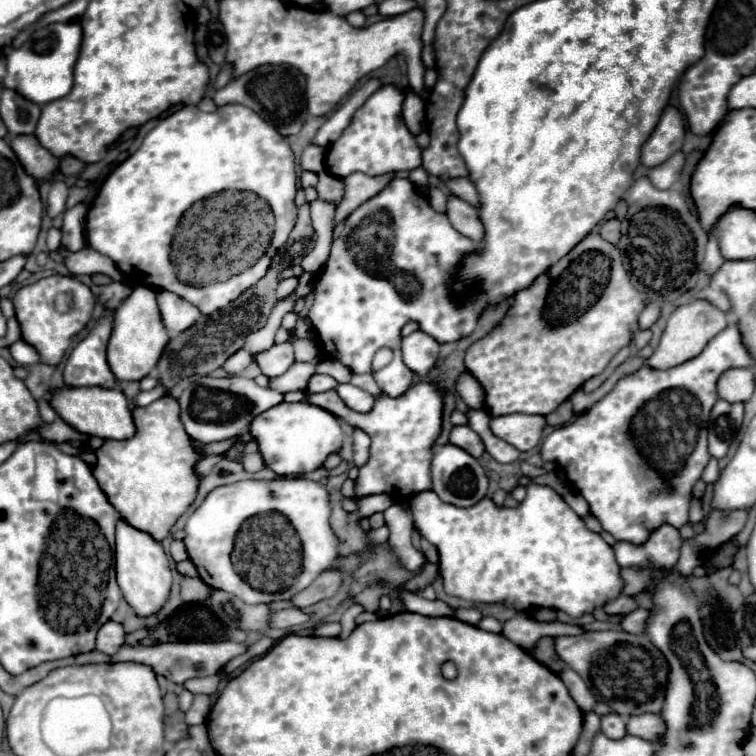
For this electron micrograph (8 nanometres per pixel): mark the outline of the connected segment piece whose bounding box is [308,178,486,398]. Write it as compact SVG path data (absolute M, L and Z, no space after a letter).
M394 178L380 194L360 204L348 216L342 234L332 242L326 268L316 278L316 298L308 318L318 334L322 352L328 358L340 360L352 372L364 374L370 372L372 356L380 348L390 348L394 352L392 362L372 376L384 394L398 398L404 394L404 390L410 388L414 378L412 372L404 366L400 354L400 330L404 324L418 322L420 330L432 338L438 338L438 342L456 342L474 332L480 318L480 304L486 300L486 294L480 290L480 286L476 286L466 298L456 300L450 288L466 252L480 250L482 248L476 242L456 232L448 222L448 216L436 212L428 198L422 196L422 192L408 178Z

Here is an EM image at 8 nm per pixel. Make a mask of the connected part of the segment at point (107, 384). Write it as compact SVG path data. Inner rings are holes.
M106 312L96 322L94 330L72 350L64 368L66 386L116 388L118 380L106 360L110 334L112 334L112 312Z

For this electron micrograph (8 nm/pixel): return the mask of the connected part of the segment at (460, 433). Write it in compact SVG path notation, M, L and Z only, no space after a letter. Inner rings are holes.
M454 426L448 438L450 438L450 442L454 446L466 450L474 458L480 458L482 452L484 452L484 444L482 444L480 436L472 428L468 428L468 426Z

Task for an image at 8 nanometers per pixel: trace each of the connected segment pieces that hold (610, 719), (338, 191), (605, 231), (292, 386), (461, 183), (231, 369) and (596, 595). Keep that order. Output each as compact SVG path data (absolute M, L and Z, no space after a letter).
M608 714L608 716L602 716L602 732L608 736L608 738L624 738L626 736L626 724L624 724L624 718L620 714Z
M320 172L316 192L318 192L318 200L338 206L340 198L344 198L344 182L340 178L332 178L332 174L328 172Z
M606 220L606 222L602 222L600 226L598 226L598 234L604 238L604 240L608 240L608 242L612 242L612 244L616 244L618 242L618 238L620 238L620 222L618 220Z
M294 362L282 376L270 380L270 388L278 392L290 392L290 390L306 390L308 378L316 372L318 362Z
M450 178L450 180L446 180L446 186L452 190L454 196L466 200L474 208L480 208L480 198L478 198L478 192L470 178Z
M238 350L234 356L228 358L228 362L222 366L228 374L240 374L248 364L252 364L252 354L248 354L246 350Z
M528 484L528 494L524 498L524 502L518 504L518 508L496 508L494 502L490 498L482 498L476 506L470 506L470 508L460 508L460 506L452 506L452 504L446 504L446 502L440 502L438 494L434 490L426 490L426 492L420 492L420 494L414 494L412 500L410 500L410 510L412 510L412 516L414 516L414 526L420 530L420 534L430 540L436 548L438 548L438 554L440 554L440 576L444 580L444 590L450 594L450 596L458 596L458 598L464 598L464 600L470 600L470 602L476 602L476 604L494 604L494 602L500 602L500 604L506 604L510 608L514 608L516 612L520 610L526 610L530 606L540 606L540 608L554 608L554 610L564 610L566 614L570 614L572 618L578 618L582 614L588 614L592 612L596 606L602 606L610 600L614 600L620 590L622 590L622 580L618 576L620 572L620 566L616 564L614 560L614 550L602 540L600 534L594 534L590 530L586 530L582 518L572 512L566 502L548 486L536 486L536 484Z

